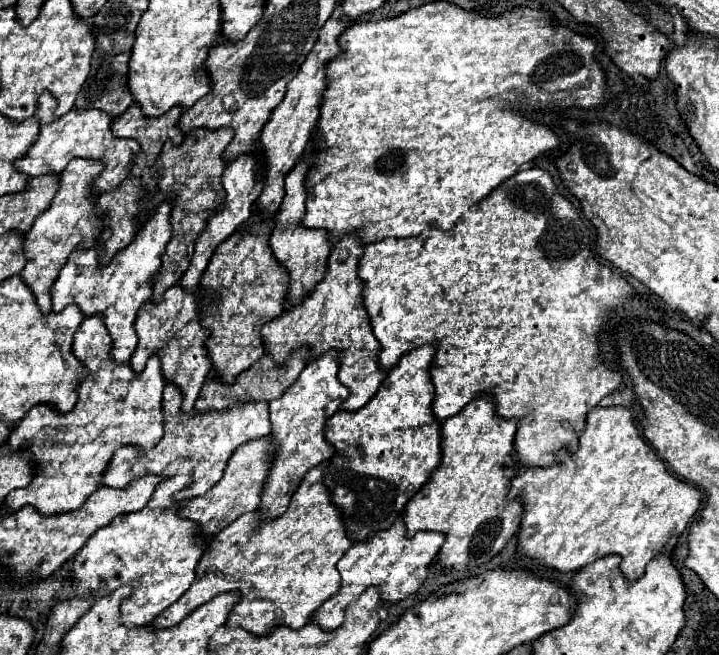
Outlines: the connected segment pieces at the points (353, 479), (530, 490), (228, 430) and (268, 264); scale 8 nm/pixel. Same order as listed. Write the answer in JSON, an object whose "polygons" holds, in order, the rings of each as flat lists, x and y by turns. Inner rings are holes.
{"polygons":[[[435,344,403,354,401,360,387,372,385,382,379,386,379,392,371,398,371,402,367,402,367,406,353,412,339,410,327,420,327,442,335,446,335,456,329,470,325,470,323,482,329,486,333,502,343,510,347,532,355,542,365,540,371,532,391,528,411,496,415,496,417,490,429,482,433,470,441,464,441,422,431,408,435,390,429,378,429,368,433,358]],[[595,406,587,418,575,454,565,456,565,460,559,454,557,462,547,468,525,466,513,478,511,498,521,496,525,504,519,530,519,552,559,572,583,568,607,554,619,554,623,558,623,574,629,580,637,580,645,574,647,562,663,550,673,534,681,534,689,520,701,510,703,494,665,468,657,452,649,448,649,442,637,434,639,424,633,410,623,406]],[[167,382,163,402,165,402,163,414,167,422,165,422,165,434,159,440,159,444,151,450,139,450,139,446,133,446,133,444,119,446,119,450,115,450,111,458,111,466,107,468,107,474,103,474,101,484,111,488,123,488,135,478,139,478,139,474,159,474,165,478,177,476,177,474,193,474,191,486,175,494,175,498,187,500,193,496,201,496,221,480,227,460,231,458,231,454,237,450,239,444,271,434,269,402,263,402,263,400,231,404,227,410,187,414,181,410,181,402,183,402,181,390,171,386,171,382]],[[253,212,247,224,231,234,213,254,203,278,201,288,205,292,217,292,219,302,203,308,203,326,211,330,207,340,213,370,227,382,233,382,237,374,247,370,265,354,261,326,275,318,279,310,285,310,289,274,273,256,269,236,275,226,275,218,263,218,261,212]]]}

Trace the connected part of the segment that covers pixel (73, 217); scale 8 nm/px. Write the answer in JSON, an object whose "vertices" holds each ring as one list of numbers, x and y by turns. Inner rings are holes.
{"vertices":[[75,158,69,162,69,166,59,176,61,188,55,194,51,206,39,214,31,226,31,230,25,234,25,256,27,266,23,268,21,276,31,286,39,308,43,314,51,312,51,288,59,276,59,270,67,262,71,250,79,244,91,246,91,242,97,238,99,228,103,226,103,218,95,214,95,178,103,172,105,164,101,160,89,160,89,158]]}

